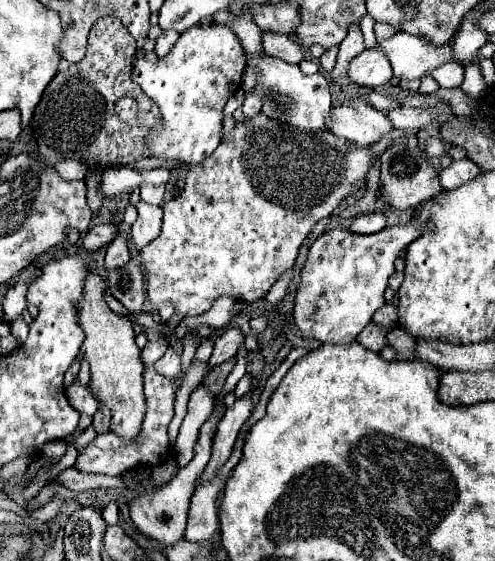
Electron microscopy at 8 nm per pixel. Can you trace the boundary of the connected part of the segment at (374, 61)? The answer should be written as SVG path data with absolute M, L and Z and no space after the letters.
M367 49L361 55L357 55L355 59L351 59L345 77L351 85L377 89L389 83L389 79L393 77L393 71L385 55L381 55L381 51Z

